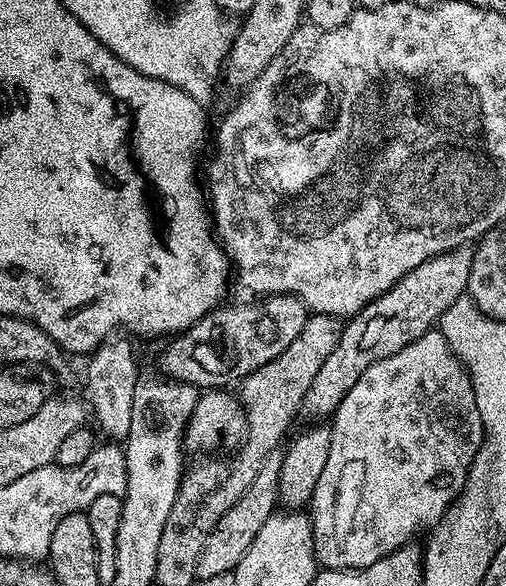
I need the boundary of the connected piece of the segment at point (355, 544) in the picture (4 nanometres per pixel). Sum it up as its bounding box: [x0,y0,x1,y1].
[309,331,483,569]

